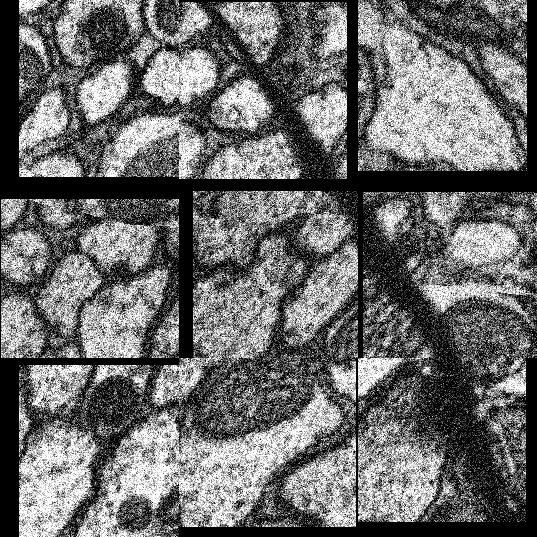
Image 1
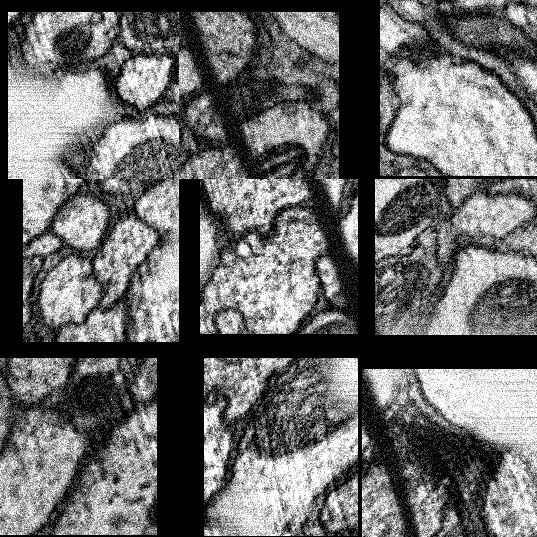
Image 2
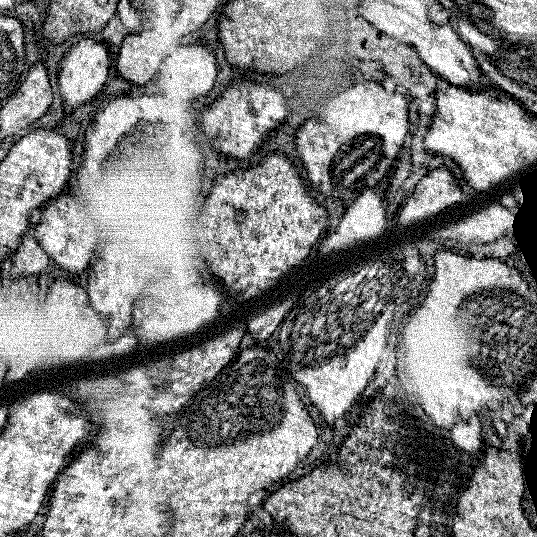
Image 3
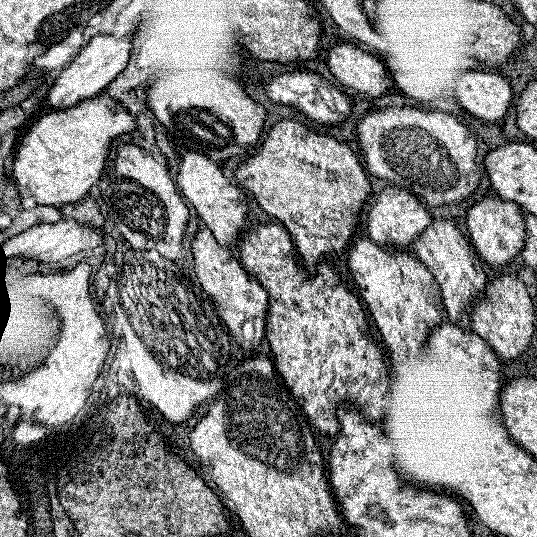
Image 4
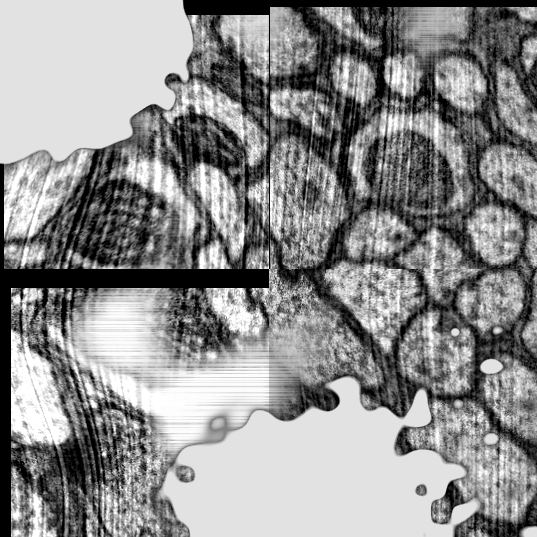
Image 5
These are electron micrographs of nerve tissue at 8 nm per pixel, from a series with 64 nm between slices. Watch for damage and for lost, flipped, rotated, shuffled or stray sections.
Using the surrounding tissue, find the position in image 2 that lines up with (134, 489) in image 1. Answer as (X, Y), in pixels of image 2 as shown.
(118, 493)

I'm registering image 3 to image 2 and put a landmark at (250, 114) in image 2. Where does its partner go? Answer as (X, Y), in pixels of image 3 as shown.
(319, 104)

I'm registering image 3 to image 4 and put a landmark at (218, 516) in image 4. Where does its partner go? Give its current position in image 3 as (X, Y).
(288, 504)

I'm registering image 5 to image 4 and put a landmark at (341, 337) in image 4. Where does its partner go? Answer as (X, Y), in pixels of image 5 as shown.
(324, 331)

